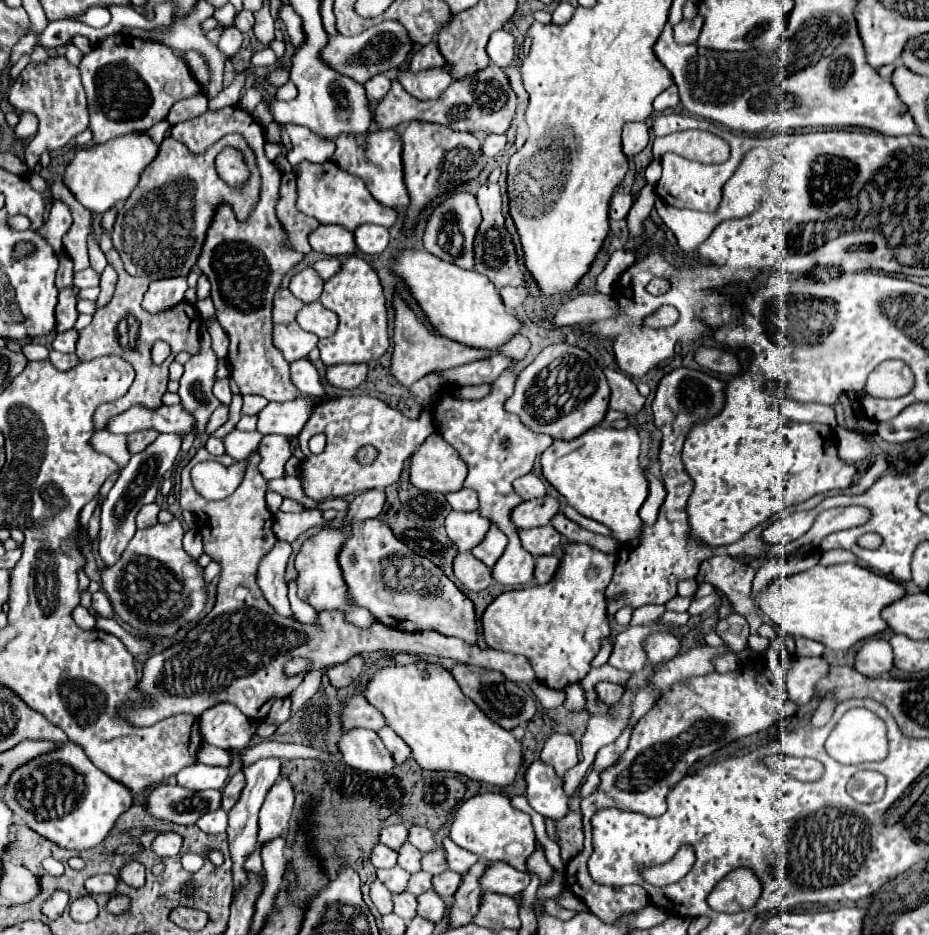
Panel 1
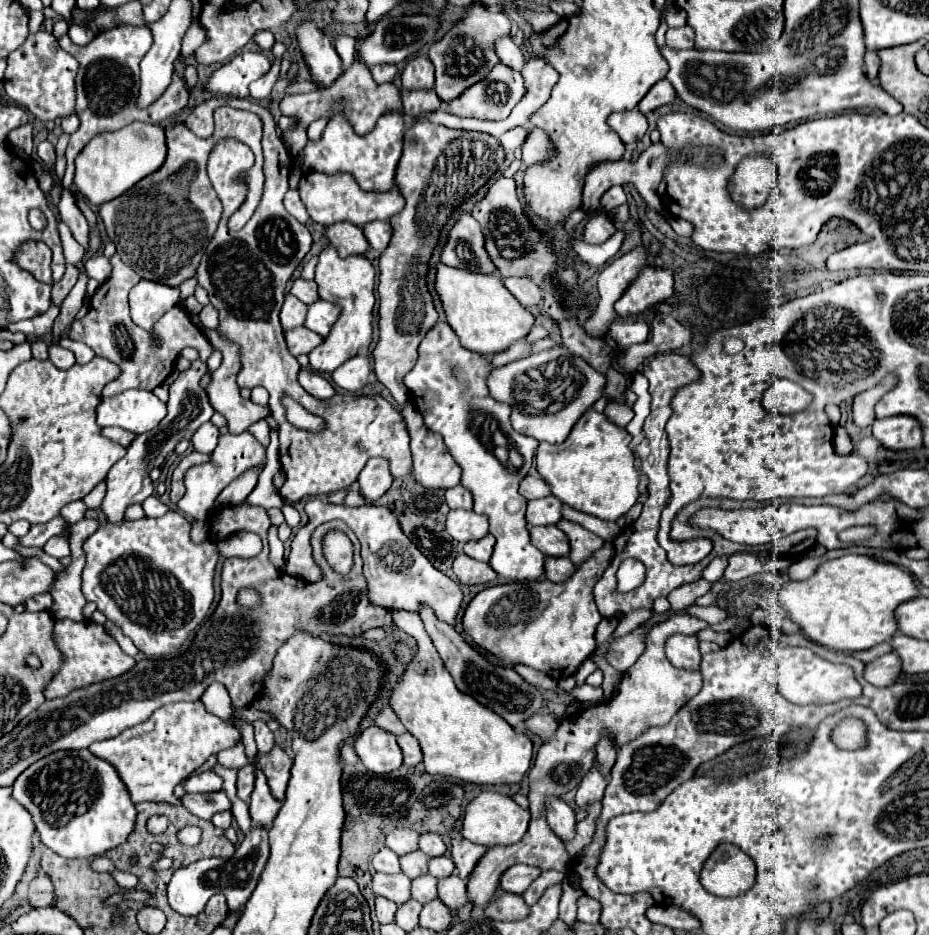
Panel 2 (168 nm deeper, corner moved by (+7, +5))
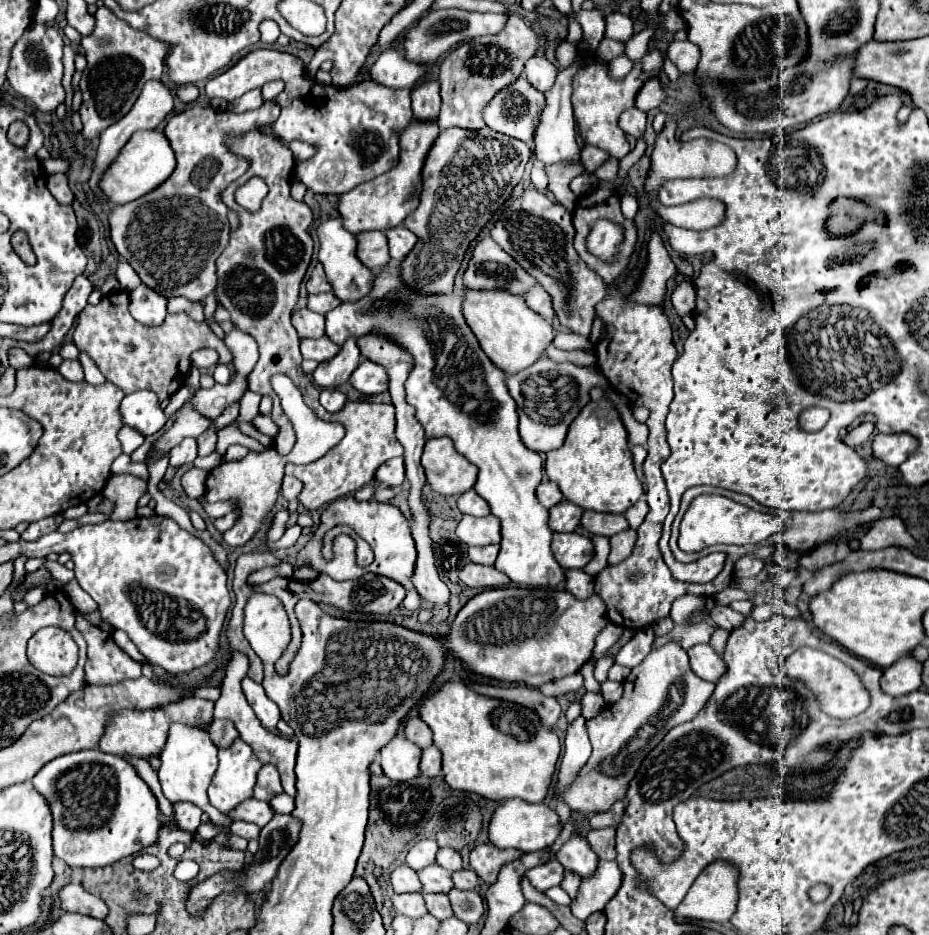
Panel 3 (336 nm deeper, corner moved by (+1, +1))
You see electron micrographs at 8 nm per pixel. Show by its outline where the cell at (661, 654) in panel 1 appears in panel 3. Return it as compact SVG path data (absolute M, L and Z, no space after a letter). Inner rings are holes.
M696 644L688 650L690 656L690 666L692 670L708 682L716 682L720 680L720 676L724 676L726 664L724 658L720 654L716 654L716 650L710 644Z

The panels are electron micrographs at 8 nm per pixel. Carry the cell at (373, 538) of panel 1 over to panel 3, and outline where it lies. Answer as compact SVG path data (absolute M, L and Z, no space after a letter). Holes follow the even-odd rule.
M352 496L348 498L340 498L340 500L334 500L324 512L322 512L322 522L320 526L316 528L316 532L312 534L310 542L306 544L306 548L300 550L298 554L298 566L308 562L314 570L324 570L326 566L326 560L322 556L322 538L324 534L334 528L336 524L346 524L350 526L354 532L360 534L360 538L364 538L372 550L374 550L374 562L366 568L366 572L374 572L374 574L382 574L382 576L388 576L396 582L400 582L402 586L406 586L408 590L412 588L412 582L410 582L410 576L412 576L412 568L414 568L414 562L416 562L416 548L414 548L414 540L410 536L410 522L408 518L400 512L400 508L388 504L388 502L376 502L376 500L366 500L366 502L360 502Z

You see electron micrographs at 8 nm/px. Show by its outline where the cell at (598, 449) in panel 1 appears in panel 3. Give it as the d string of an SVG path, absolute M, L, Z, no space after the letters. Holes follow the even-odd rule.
M608 398L588 402L580 410L568 428L564 446L546 454L544 470L546 476L560 486L564 498L584 510L624 514L644 494L628 450L628 432Z

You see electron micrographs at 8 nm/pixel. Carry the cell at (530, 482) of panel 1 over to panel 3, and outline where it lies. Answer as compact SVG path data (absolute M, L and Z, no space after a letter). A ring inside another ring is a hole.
M542 482L542 484L538 486L538 492L536 492L536 494L538 494L540 504L546 506L546 508L552 508L554 504L560 504L560 502L564 500L560 488L558 488L554 482Z

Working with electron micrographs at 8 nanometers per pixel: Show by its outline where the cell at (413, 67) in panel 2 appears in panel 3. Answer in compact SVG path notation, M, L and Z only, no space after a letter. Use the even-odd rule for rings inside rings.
M422 82L412 92L412 112L418 122L434 122L440 114L440 86L438 82Z

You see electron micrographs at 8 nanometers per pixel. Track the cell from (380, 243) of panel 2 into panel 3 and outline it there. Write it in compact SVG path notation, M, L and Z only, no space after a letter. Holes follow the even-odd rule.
M396 226L396 228L388 230L386 236L388 236L388 246L390 246L390 256L396 262L402 262L404 256L408 256L408 252L416 244L414 232L410 232L406 226Z

